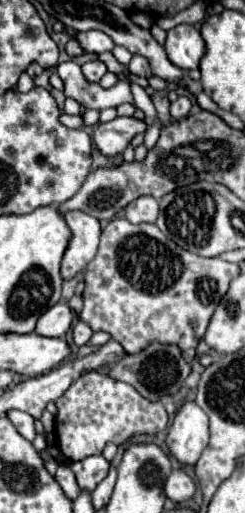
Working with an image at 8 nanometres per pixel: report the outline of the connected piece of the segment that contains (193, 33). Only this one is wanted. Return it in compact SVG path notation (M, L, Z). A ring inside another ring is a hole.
M178 24L176 28L172 28L168 32L164 48L170 62L182 70L198 68L206 52L206 44L192 24Z

